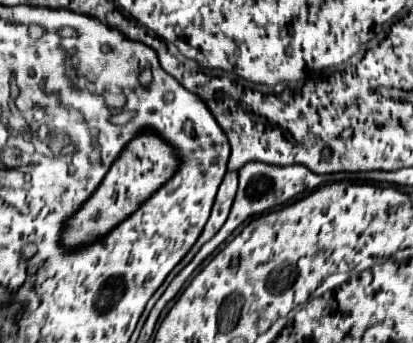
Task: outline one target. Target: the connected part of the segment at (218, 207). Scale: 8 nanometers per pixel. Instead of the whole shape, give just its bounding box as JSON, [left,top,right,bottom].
[199,172,237,242]

